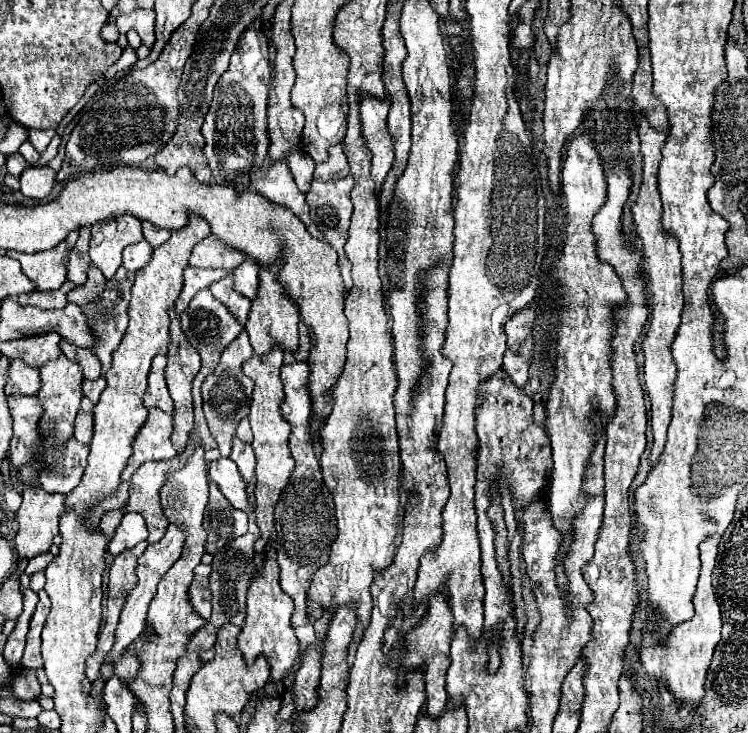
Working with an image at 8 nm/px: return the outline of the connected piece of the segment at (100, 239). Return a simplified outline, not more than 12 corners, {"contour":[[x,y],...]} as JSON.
{"contour":[[126,214],[94,224],[92,264],[112,278],[122,250],[140,242],[140,220]]}

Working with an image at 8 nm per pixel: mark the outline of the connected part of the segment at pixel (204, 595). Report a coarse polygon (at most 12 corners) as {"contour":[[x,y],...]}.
{"contour":[[194,576],[190,604],[204,620],[210,616],[208,578]]}

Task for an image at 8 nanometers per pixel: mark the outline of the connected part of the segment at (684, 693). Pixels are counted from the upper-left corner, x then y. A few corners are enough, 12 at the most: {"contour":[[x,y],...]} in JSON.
{"contour":[[720,536],[700,544],[694,618],[640,652],[676,704],[700,706],[722,614],[712,590]]}

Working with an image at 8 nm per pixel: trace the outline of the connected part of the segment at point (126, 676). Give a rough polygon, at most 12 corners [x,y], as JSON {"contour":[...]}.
{"contour":[[130,648],[116,660],[114,674],[132,682],[140,670],[140,660]]}

